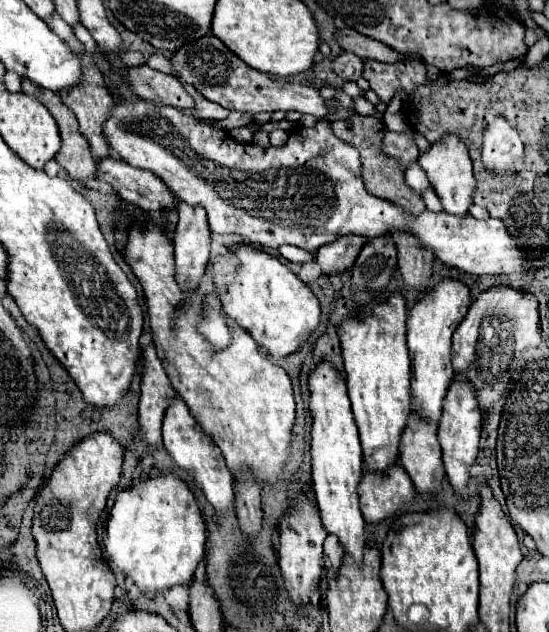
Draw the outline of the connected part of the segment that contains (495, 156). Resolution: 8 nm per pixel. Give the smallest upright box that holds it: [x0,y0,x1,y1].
[482,118,522,174]

